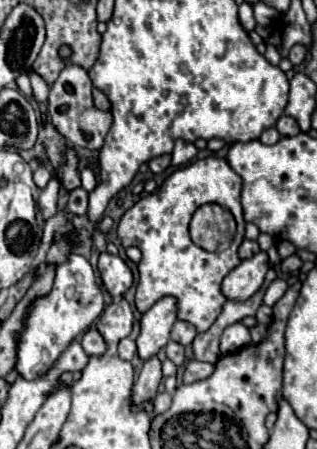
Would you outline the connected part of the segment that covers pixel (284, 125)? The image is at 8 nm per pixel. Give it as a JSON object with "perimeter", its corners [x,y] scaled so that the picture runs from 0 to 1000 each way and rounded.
{"perimeter":[[[893,256],[880,269],[874,269],[874,292],[893,301],[893,305],[912,305],[912,301],[937,301],[950,287],[937,278],[937,269],[924,261],[905,261]]]}

